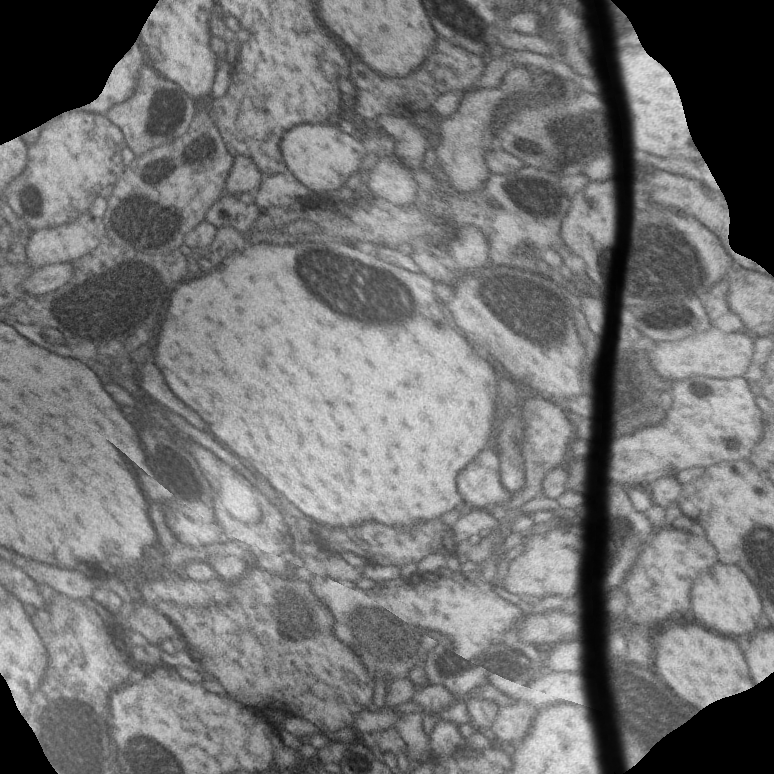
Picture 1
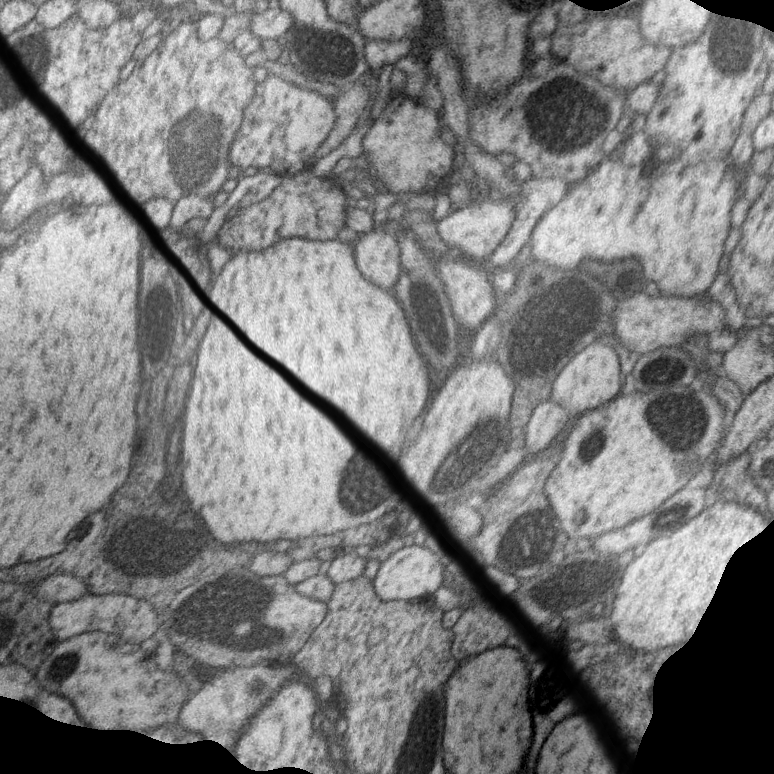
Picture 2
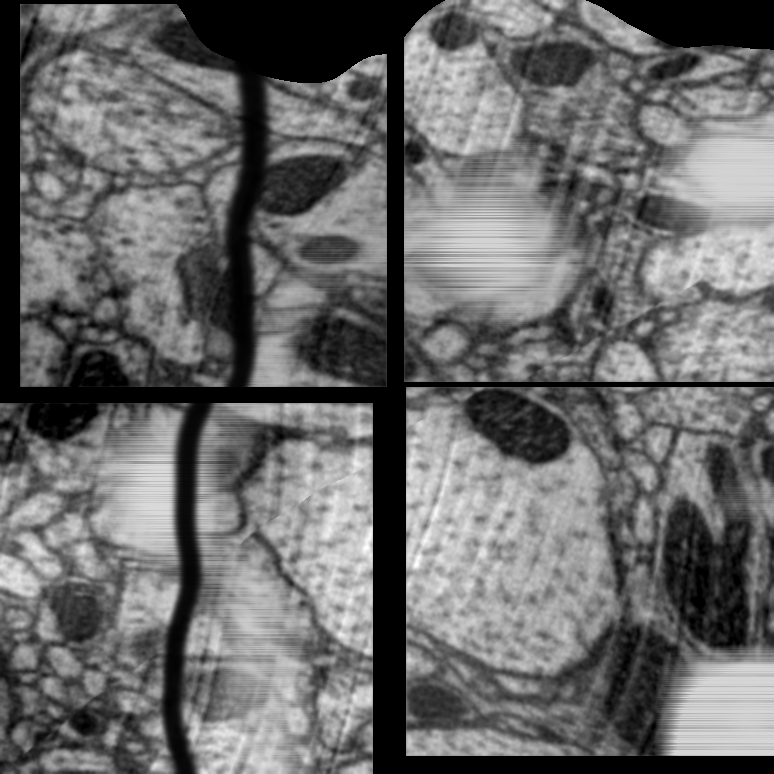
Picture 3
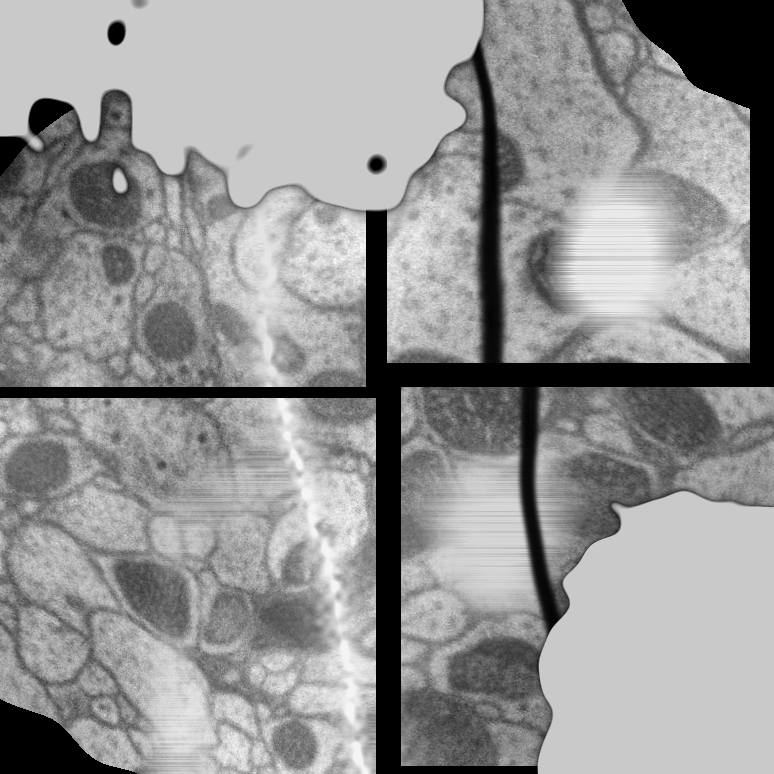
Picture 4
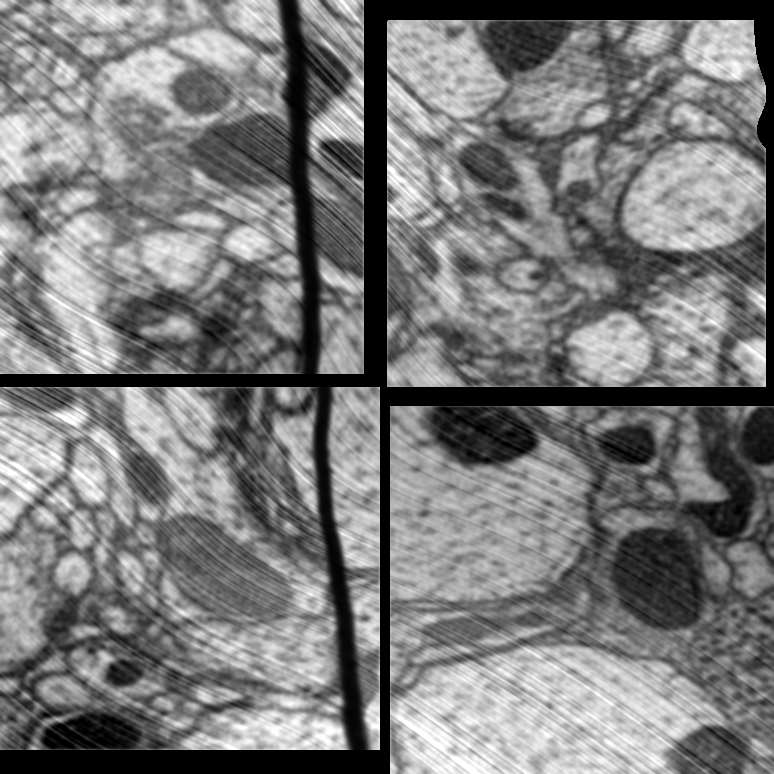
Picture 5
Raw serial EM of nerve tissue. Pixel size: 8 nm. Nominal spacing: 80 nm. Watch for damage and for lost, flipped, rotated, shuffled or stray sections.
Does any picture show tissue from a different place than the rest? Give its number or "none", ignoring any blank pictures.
4

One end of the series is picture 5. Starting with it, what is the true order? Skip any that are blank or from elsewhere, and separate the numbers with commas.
5, 1, 3, 2

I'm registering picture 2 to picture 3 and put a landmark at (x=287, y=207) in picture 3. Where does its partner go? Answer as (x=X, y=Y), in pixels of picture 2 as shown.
(x=650, y=410)

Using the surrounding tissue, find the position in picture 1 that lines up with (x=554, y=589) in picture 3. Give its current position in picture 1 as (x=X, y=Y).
(x=211, y=329)

